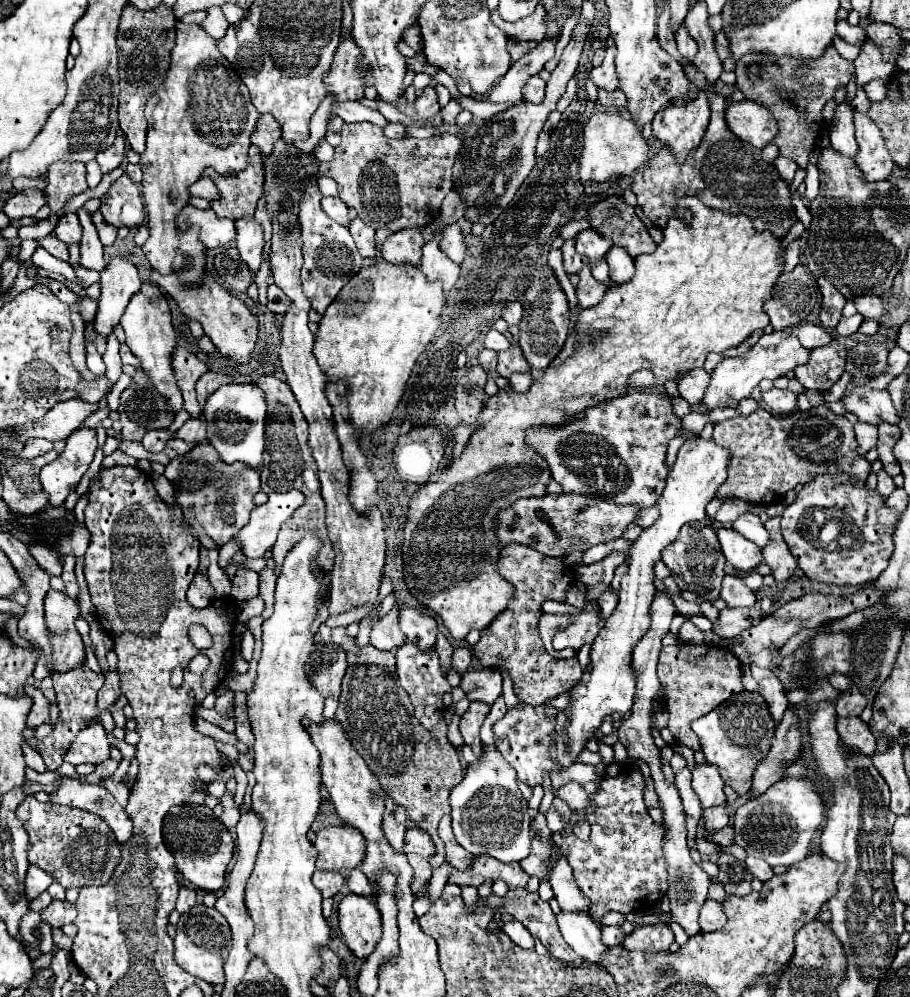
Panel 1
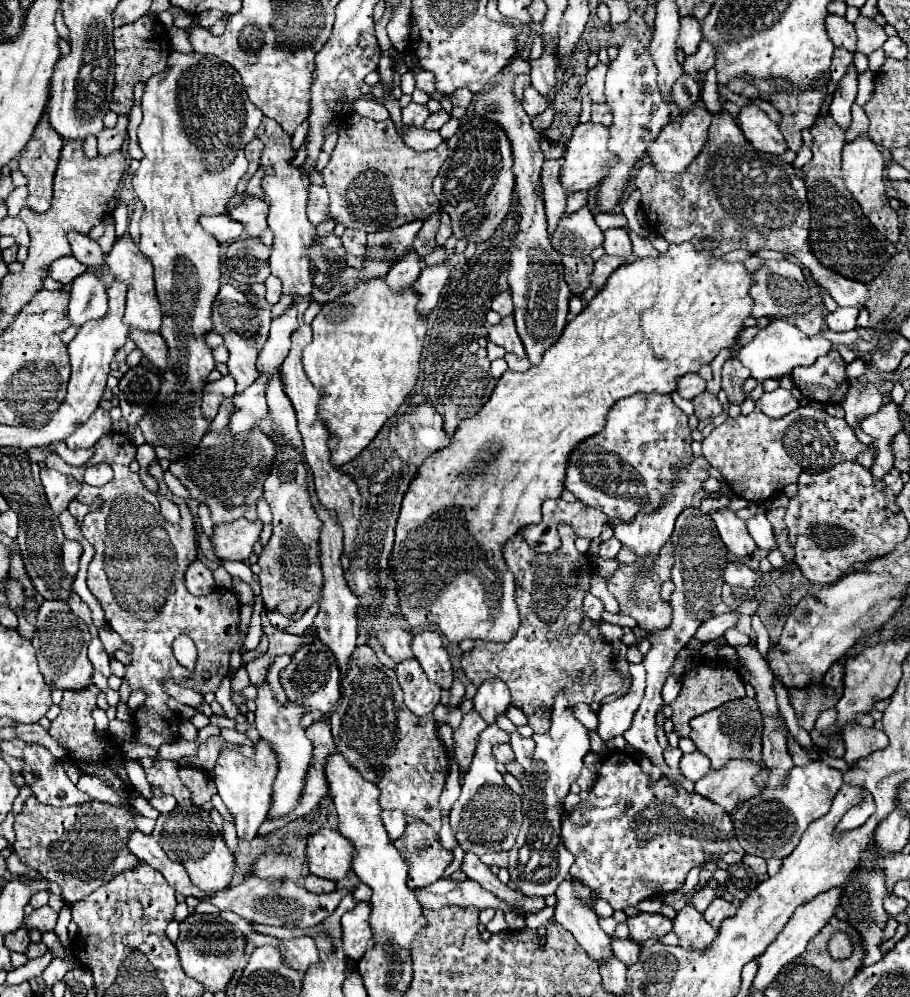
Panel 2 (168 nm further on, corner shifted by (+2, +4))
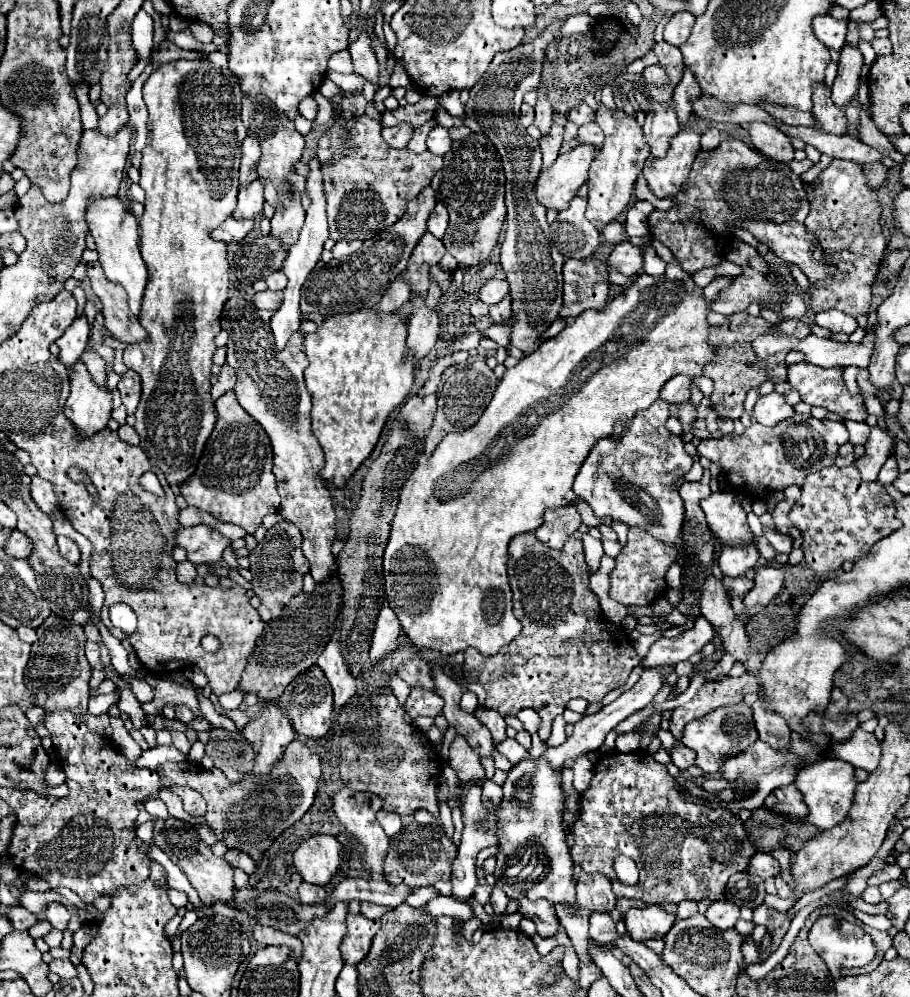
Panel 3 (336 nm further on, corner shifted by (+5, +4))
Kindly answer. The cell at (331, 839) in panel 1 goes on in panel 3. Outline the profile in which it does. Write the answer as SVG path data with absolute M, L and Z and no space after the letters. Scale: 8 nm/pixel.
M312 836L294 852L294 866L308 884L326 886L340 866L342 844L334 836Z

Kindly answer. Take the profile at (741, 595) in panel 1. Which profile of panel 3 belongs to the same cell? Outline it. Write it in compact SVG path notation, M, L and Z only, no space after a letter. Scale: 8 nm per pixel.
M748 542L742 546L724 546L720 554L720 568L726 576L742 576L748 568L754 568L758 562L760 552L756 548L756 542Z

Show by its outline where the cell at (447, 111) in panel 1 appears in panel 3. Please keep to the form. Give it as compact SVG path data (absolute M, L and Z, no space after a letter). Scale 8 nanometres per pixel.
M426 122L424 126L420 126L420 130L414 130L412 140L408 142L408 150L412 150L412 152L424 152L426 150L426 136L428 136L428 132L432 128L434 128L432 122Z

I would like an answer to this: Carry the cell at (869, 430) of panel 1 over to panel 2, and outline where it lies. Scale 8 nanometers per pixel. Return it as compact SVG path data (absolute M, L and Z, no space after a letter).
M849 388L849 392L847 392L845 400L841 402L841 406L845 408L845 420L847 420L847 424L853 430L857 430L859 422L867 414L879 410L879 406L881 406L881 394L875 388L867 388L863 392L859 392L855 388Z

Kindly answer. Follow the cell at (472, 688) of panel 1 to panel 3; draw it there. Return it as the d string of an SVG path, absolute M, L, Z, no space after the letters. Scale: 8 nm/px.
M478 708L476 710L476 718L490 730L494 746L500 744L500 742L504 742L504 738L506 738L506 732L504 732L506 730L506 722L504 722L504 718L500 714L496 714L496 710Z

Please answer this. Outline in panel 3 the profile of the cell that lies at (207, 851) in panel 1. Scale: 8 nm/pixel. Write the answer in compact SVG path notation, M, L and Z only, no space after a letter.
M168 818L164 832L154 836L154 844L160 850L164 850L170 856L170 860L188 876L190 884L196 888L204 906L212 906L218 900L228 902L234 898L234 878L232 878L234 870L228 866L228 862L224 858L216 858L212 854L210 846L206 846L198 838L198 832L194 826L190 826L182 820L176 820L176 818Z

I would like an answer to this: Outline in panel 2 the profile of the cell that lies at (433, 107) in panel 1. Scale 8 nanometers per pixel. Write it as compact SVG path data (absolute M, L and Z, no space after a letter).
M411 102L407 108L401 110L403 112L403 124L411 124L411 126L423 126L425 120L429 118L429 108L417 102Z

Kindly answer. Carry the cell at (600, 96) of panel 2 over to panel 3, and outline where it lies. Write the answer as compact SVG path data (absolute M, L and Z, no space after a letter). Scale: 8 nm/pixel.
M580 104L578 108L570 110L568 120L574 122L576 126L582 126L582 124L590 124L590 122L594 122L594 116L596 116L596 114L590 110L588 104Z

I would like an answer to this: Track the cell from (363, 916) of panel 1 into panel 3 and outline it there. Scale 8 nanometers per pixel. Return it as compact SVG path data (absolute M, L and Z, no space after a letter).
M348 914L348 932L340 944L340 954L346 964L358 964L370 950L374 934L380 930L380 920L372 922L362 914Z

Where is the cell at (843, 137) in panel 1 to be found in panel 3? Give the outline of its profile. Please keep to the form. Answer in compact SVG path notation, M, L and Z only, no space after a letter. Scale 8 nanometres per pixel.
M848 44L840 50L840 60L838 60L838 76L832 86L832 100L836 106L844 108L852 96L858 92L858 80L860 80L860 70L864 66L862 52Z

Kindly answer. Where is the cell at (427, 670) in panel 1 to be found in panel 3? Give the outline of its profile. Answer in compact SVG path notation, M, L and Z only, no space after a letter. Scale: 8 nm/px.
M412 688L404 704L404 710L412 720L416 720L418 716L436 718L438 714L442 714L442 708L444 700L438 694L428 694L428 690L418 690L418 688Z

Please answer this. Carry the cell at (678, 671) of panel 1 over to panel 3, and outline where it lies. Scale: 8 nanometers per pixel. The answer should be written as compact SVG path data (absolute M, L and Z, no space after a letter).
M744 672L740 677L728 675L718 682L706 682L698 690L698 694L694 696L692 702L688 702L688 704L684 704L672 712L672 718L670 718L672 736L676 740L680 740L682 730L690 720L700 718L700 716L704 716L716 708L742 702L746 694L750 694L750 692L756 694L758 690L760 690L758 678L748 674L748 672Z

